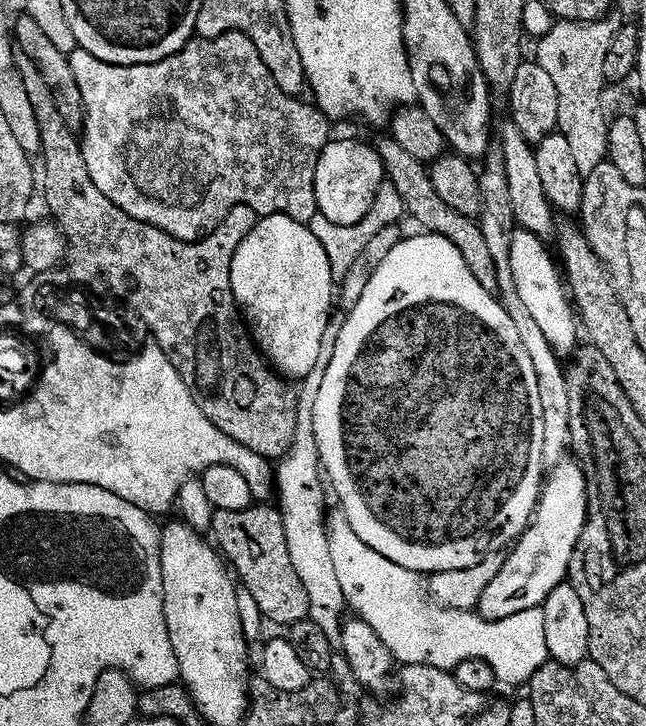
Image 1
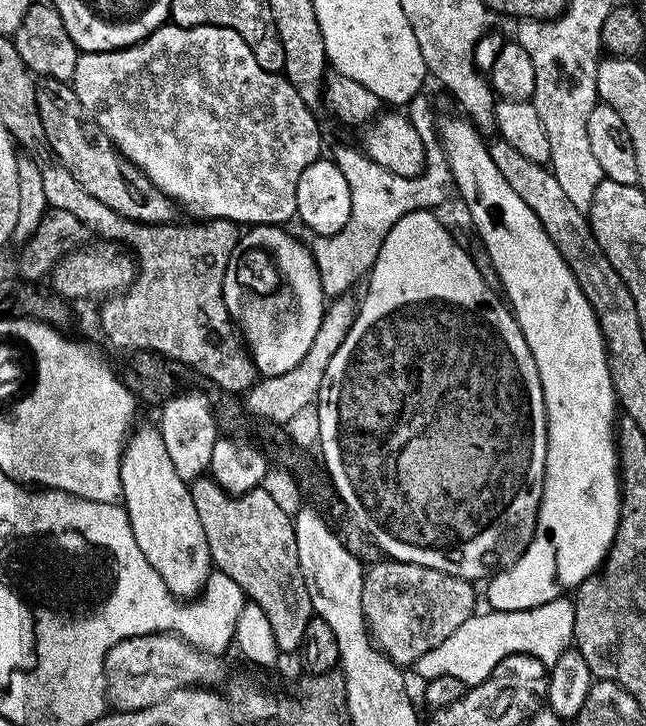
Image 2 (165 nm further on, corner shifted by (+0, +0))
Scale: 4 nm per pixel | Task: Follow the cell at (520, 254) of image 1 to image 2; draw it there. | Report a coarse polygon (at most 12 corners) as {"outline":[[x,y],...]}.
{"outline":[[466,118],[452,182],[530,346],[548,415],[536,533],[487,607],[604,563],[618,401],[600,323]]}

